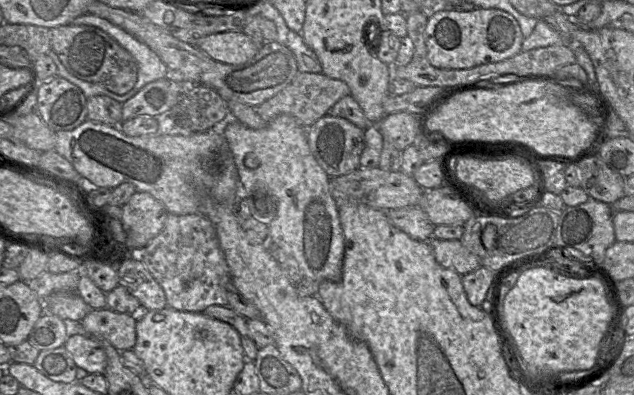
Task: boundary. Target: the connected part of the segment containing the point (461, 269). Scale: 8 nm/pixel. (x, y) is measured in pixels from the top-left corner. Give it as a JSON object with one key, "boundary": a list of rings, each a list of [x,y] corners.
{"boundary":[[[432,238],[429,243],[437,262],[460,276],[473,272],[481,266],[478,258],[460,240]]]}

